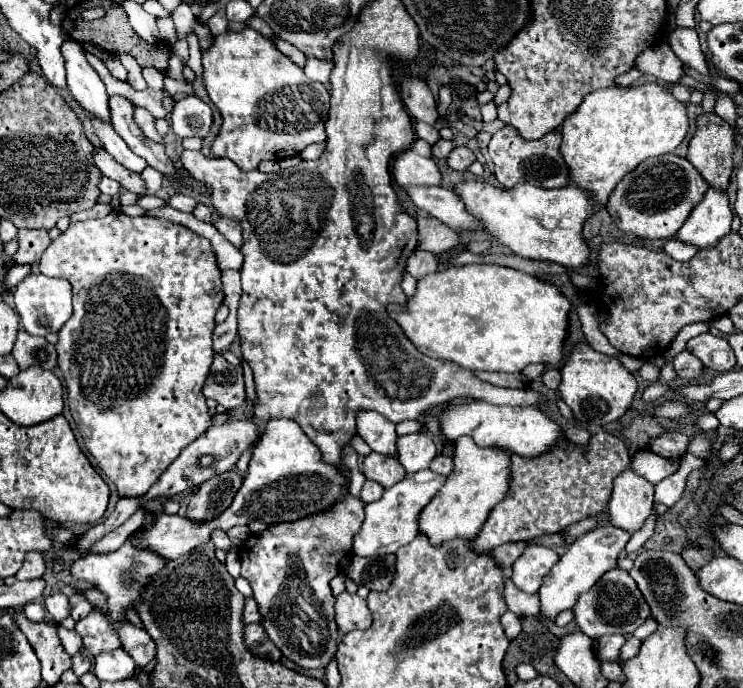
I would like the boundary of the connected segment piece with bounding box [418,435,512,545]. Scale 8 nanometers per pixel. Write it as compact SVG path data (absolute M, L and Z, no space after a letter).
M468 435L454 441L454 469L446 479L444 487L436 493L436 497L426 505L420 515L418 529L428 535L432 545L442 545L452 537L472 539L480 533L492 507L496 507L496 503L500 503L510 489L510 457L512 453L508 453L506 449L480 447Z

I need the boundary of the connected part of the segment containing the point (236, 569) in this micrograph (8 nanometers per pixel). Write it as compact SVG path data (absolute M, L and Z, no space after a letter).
M230 549L228 551L228 557L226 557L226 569L228 569L228 573L236 579L238 575L240 575L240 559L238 559L238 553L236 553L236 549Z

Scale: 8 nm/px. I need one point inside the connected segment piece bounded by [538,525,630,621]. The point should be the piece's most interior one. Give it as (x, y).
(590, 556)

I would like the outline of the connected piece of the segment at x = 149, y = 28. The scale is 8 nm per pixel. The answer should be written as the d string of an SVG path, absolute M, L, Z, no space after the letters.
M132 1L124 3L124 9L126 9L128 17L130 17L132 27L138 31L138 35L142 35L142 39L146 39L148 43L156 43L160 39L158 27L156 27L156 17L142 11L138 5L134 5L134 7L132 5L134 5Z

